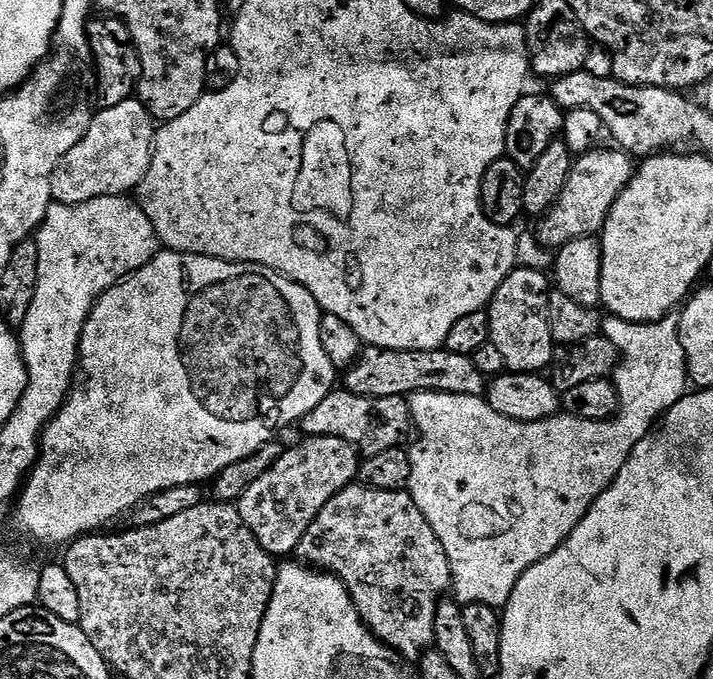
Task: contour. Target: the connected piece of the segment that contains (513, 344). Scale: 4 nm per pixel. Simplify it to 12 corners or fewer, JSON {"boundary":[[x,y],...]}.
{"boundary":[[517,266],[486,311],[507,371],[551,362],[550,276]]}

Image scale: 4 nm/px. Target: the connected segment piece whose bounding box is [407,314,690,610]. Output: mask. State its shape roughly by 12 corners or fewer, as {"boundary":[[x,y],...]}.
{"boundary":[[609,315],[610,420],[407,397],[461,605],[508,603],[689,391],[679,315]]}

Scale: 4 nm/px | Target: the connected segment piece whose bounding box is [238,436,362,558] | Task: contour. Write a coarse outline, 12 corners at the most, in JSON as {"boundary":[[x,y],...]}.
{"boundary":[[310,436],[238,501],[273,558],[291,557],[360,453]]}

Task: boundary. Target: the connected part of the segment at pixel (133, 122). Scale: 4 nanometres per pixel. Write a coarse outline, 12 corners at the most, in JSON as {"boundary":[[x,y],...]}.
{"boundary":[[138,98],[99,109],[53,201],[135,193],[156,129]]}

